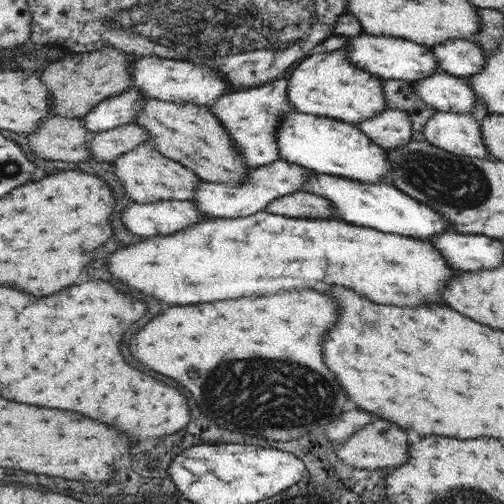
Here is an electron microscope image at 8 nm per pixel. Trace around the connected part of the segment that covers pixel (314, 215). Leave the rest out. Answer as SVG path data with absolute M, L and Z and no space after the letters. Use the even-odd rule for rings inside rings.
M294 192L273 200L265 208L270 214L279 214L286 218L332 219L332 202L308 192Z

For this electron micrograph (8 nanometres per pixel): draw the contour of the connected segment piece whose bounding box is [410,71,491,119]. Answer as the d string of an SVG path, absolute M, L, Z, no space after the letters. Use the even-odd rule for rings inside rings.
M436 71L436 74L418 79L410 85L414 86L416 96L436 111L472 113L480 119L491 114L484 108L480 96L472 92L466 78Z

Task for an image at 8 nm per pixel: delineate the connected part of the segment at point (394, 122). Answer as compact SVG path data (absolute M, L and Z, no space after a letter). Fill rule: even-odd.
M387 109L356 124L366 136L386 149L402 147L414 139L408 112Z

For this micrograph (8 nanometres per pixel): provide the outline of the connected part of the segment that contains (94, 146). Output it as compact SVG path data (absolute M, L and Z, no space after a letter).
M132 122L122 127L94 133L92 139L88 139L88 150L96 162L112 162L116 157L148 140L148 130Z

